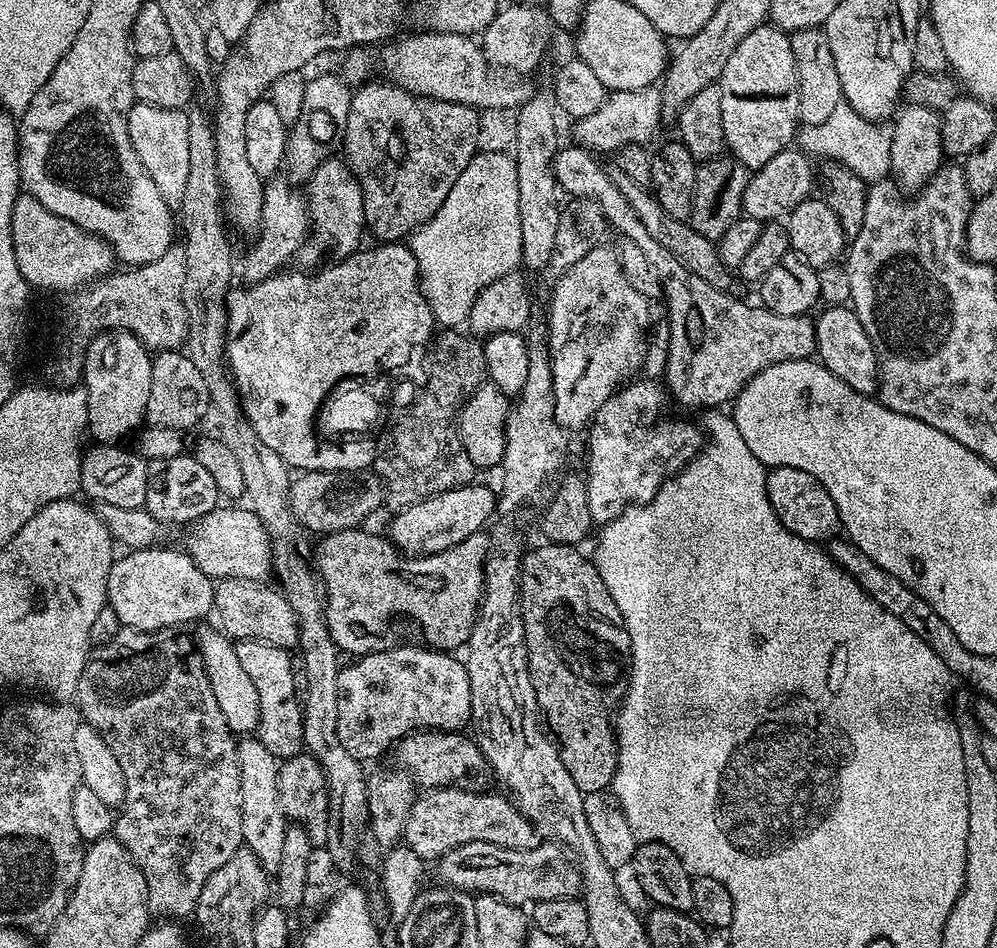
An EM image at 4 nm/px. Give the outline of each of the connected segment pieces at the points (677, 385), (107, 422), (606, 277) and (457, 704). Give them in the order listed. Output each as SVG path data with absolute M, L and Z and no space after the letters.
M561 147L552 160L559 191L569 192L569 197L578 200L593 200L602 210L609 229L617 228L623 239L634 242L650 258L650 266L656 268L662 304L668 307L668 351L662 372L671 399L673 396L684 408L716 410L727 400L735 401L738 393L762 370L778 366L778 362L806 360L815 353L816 325L811 315L774 314L755 303L743 304L728 296L732 294L725 289L710 286L710 282L698 278L666 246L650 238L646 226L642 226L642 218L634 214L634 208L626 202L613 177L604 173L603 166L596 161L599 159L587 148L571 147Z
M122 328L97 332L87 344L88 349L82 352L82 389L86 396L88 432L93 441L119 445L145 423L152 356L133 332Z
M601 246L594 250L590 250L590 254L586 254L586 258L581 258L579 262L574 262L574 266L570 266L570 270L566 270L566 274L562 274L562 278L551 289L551 292L552 305L549 306L548 312L546 311L546 323L548 325L548 361L552 367L554 398L556 399L554 402L554 414L556 415L557 424L559 424L561 428L573 430L572 428L581 427L580 429L583 429L585 425L591 421L592 417L596 415L596 411L618 391L621 385L629 378L635 377L637 373L643 369L648 350L646 333L650 328L650 323L648 324L648 308L650 308L650 301L642 294L638 294L638 290L634 290L630 278L626 276L620 265L620 257L617 249L615 247L607 248L607 246Z
M389 646L385 652L371 652L369 656L362 656L353 659L353 664L345 663L338 674L338 742L342 742L342 746L346 746L348 751L355 760L361 762L369 762L368 760L376 760L384 751L391 749L393 745L404 739L405 736L417 730L443 730L445 732L454 732L464 727L472 719L472 703L470 702L470 674L468 673L468 665L463 659L460 660L459 655L453 654L448 650L437 650L431 646L423 646L424 648L396 648Z

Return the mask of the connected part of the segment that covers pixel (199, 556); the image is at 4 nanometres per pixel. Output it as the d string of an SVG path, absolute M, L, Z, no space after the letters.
M217 506L210 514L195 521L187 529L188 537L182 544L183 551L214 582L226 578L267 581L274 572L274 557L270 551L268 533L256 513L247 506Z

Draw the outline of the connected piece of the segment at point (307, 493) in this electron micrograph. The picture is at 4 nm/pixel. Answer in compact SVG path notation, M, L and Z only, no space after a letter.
M300 472L297 480L295 477L290 484L290 503L296 523L305 533L316 532L315 534L360 528L363 520L386 500L383 483L375 475L368 475L349 478L335 472Z

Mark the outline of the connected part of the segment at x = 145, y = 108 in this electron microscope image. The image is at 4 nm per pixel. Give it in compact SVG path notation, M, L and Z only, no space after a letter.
M133 103L128 115L128 133L134 146L134 154L138 154L146 174L154 178L158 194L162 194L169 208L179 209L182 194L186 194L186 181L190 174L190 126L187 111Z

